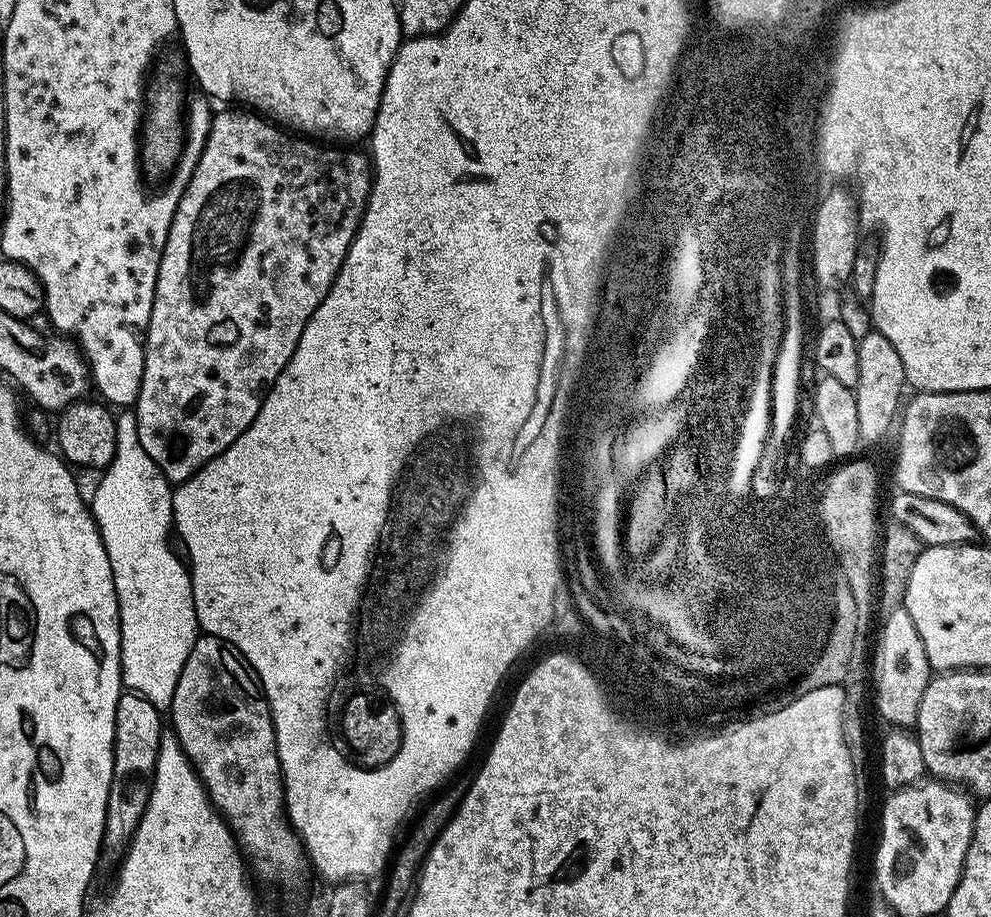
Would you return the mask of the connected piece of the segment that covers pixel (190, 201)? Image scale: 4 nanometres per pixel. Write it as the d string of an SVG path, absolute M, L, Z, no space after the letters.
M232 106L225 108L228 108L225 112L217 111L212 117L210 134L206 138L204 149L194 166L192 177L188 179L188 185L184 187L184 193L170 222L170 232L158 266L148 334L144 337L142 386L134 405L142 450L146 450L150 458L154 458L158 470L162 470L172 484L187 481L202 465L226 451L254 422L268 389L290 362L298 346L298 338L302 338L306 322L326 298L332 279L338 274L346 258L346 250L356 237L372 189L373 170L369 157L365 153L363 156L362 153L355 152L352 149L355 147L329 146L324 142L313 142L277 126L255 111L237 110Z

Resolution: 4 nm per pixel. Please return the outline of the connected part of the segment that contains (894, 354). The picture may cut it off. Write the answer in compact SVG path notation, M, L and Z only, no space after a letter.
M875 330L869 331L858 341L858 382L854 389L856 405L858 406L858 434L865 445L878 443L887 434L888 427L891 424L893 427L902 408L900 395L903 394L904 388L906 389L904 367L902 366L902 358L898 358L898 350L894 350L894 346L890 346L890 342L882 333Z

